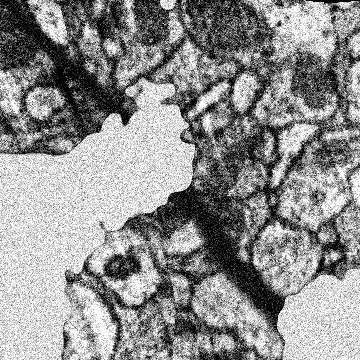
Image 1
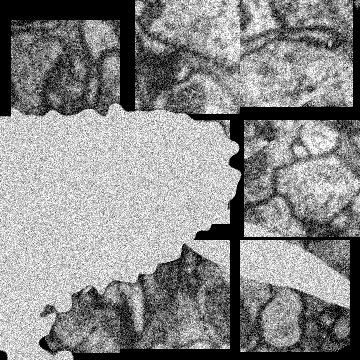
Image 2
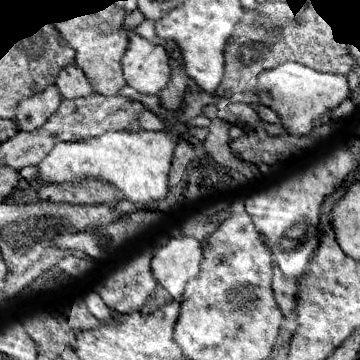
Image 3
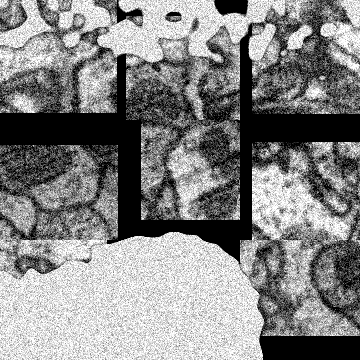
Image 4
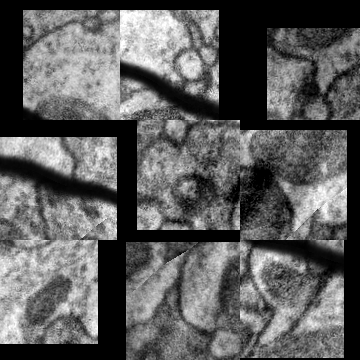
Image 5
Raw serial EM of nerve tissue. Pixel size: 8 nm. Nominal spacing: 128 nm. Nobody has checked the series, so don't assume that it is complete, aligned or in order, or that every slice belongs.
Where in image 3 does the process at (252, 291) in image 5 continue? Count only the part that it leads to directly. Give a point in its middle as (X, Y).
(200, 226)

